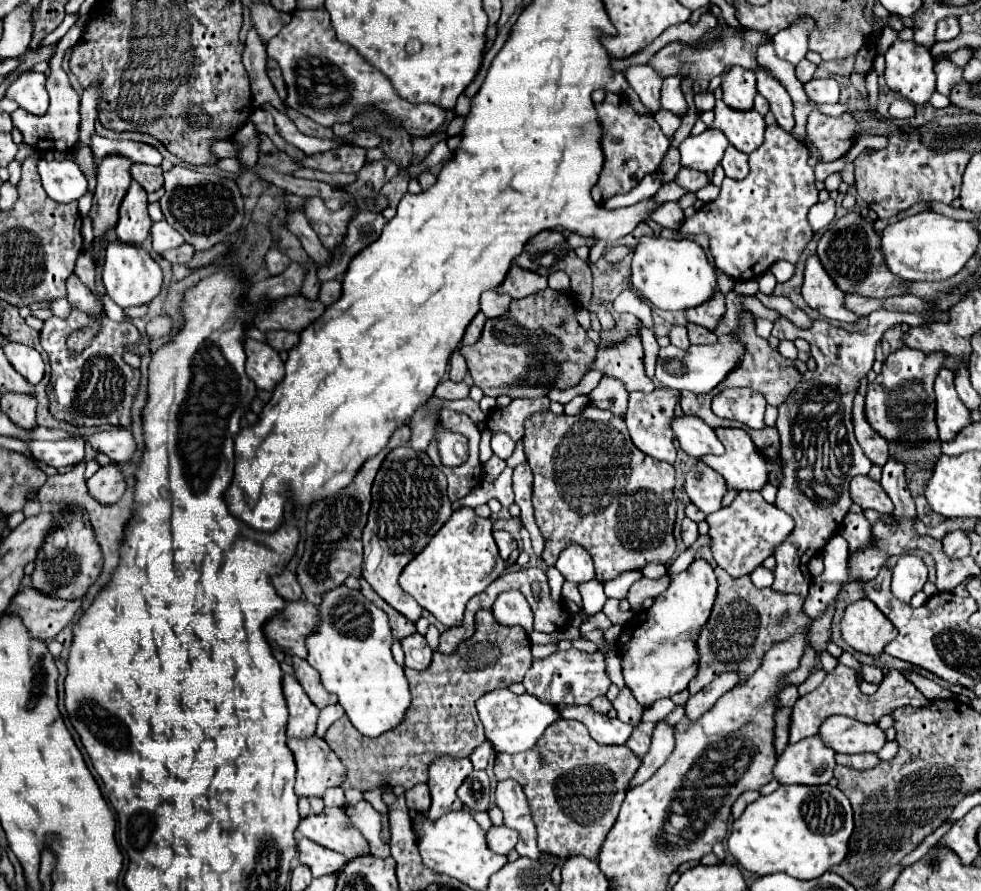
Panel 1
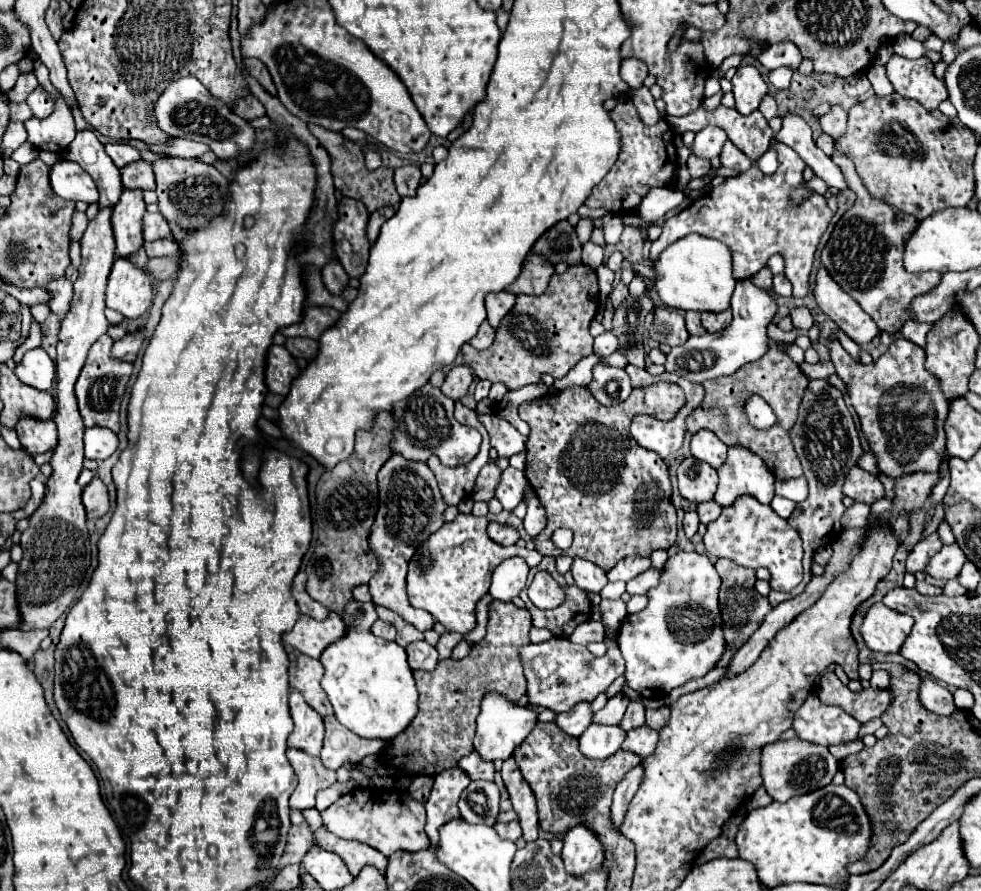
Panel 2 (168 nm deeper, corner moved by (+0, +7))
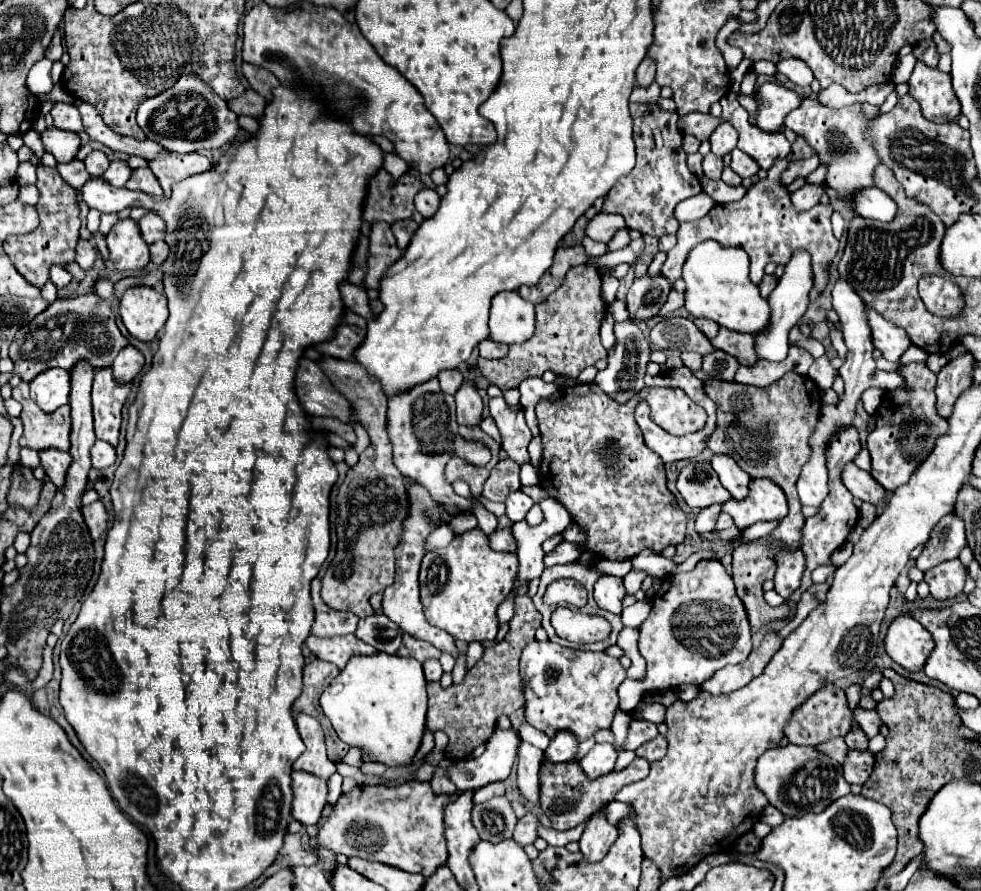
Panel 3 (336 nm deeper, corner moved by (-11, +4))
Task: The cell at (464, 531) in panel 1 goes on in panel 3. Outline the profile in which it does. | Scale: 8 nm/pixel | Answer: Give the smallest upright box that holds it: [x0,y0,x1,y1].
[420,529,516,643]

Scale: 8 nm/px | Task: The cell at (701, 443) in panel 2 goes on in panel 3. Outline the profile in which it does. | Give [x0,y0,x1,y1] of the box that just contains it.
[712,455,750,501]

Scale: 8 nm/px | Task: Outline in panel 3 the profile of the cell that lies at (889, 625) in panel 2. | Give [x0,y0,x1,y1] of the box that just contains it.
[884,615,934,671]

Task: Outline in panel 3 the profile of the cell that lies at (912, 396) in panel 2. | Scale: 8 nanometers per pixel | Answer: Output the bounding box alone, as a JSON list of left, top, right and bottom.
[868,363,948,491]

